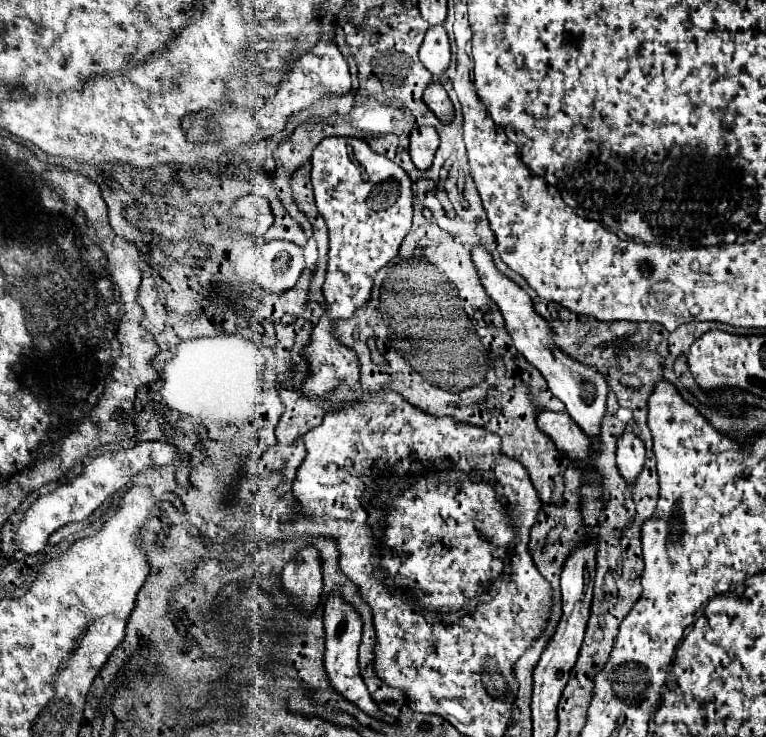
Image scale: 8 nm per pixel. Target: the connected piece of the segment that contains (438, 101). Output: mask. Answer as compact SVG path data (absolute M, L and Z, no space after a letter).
M431 83L425 93L423 93L423 101L427 103L427 107L437 115L437 119L441 119L441 123L451 123L455 117L455 109L453 103L449 99L449 95L445 93L445 89L439 83Z

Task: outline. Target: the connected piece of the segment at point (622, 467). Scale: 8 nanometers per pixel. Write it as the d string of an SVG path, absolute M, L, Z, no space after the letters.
M623 433L617 441L617 467L629 485L639 477L645 463L645 445L633 433Z

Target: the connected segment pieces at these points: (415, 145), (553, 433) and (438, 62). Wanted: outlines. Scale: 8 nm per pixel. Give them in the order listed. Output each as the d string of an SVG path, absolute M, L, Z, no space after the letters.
M419 127L411 133L411 161L419 171L427 171L433 165L433 157L439 145L437 131L433 127Z
M541 413L537 417L537 425L541 425L541 431L547 433L557 449L563 455L569 455L571 459L587 459L589 457L589 439L587 435L567 417L567 413Z
M443 25L429 27L423 39L423 45L419 49L419 59L425 65L425 69L429 69L435 77L449 67L451 51L449 51L449 37Z

